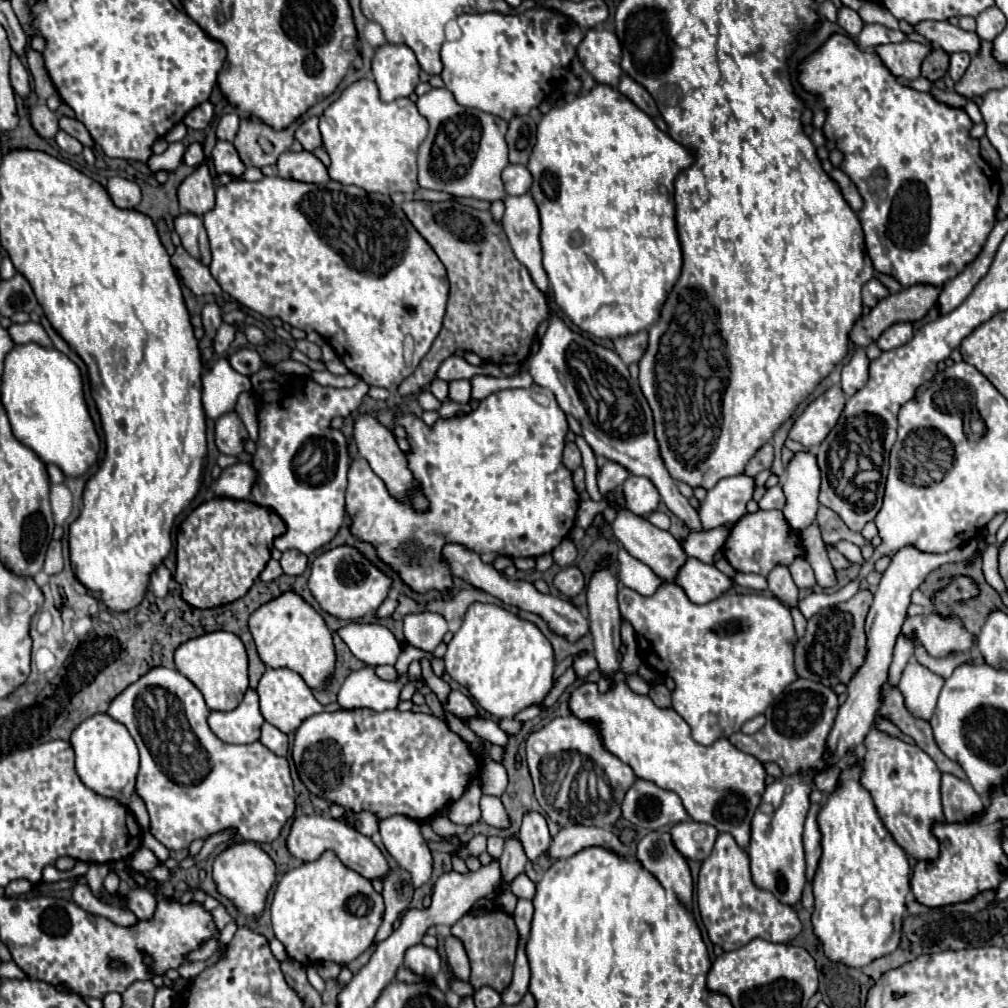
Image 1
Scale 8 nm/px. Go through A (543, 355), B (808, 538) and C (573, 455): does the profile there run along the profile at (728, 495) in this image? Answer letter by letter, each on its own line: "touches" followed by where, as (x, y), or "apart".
A: touches (700, 520)
B: apart
C: apart

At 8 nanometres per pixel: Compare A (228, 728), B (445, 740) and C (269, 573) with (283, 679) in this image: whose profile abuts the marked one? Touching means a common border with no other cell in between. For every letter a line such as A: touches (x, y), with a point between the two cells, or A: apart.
A: touches (259, 705)
B: touches (308, 717)
C: apart

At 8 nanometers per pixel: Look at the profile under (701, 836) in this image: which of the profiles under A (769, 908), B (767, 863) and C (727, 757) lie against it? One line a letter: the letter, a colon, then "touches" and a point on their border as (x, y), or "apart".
A: touches (712, 847)
B: apart
C: touches (707, 823)

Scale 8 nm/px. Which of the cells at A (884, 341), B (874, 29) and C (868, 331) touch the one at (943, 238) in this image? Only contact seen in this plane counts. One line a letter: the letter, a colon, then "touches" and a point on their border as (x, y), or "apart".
A: apart
B: touches (861, 46)
C: touches (923, 283)

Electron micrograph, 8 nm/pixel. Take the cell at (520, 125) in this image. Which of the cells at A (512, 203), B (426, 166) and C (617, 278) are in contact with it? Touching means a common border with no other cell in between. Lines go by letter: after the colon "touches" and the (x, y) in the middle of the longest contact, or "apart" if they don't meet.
A: apart
B: touches (506, 143)
C: touches (534, 142)

